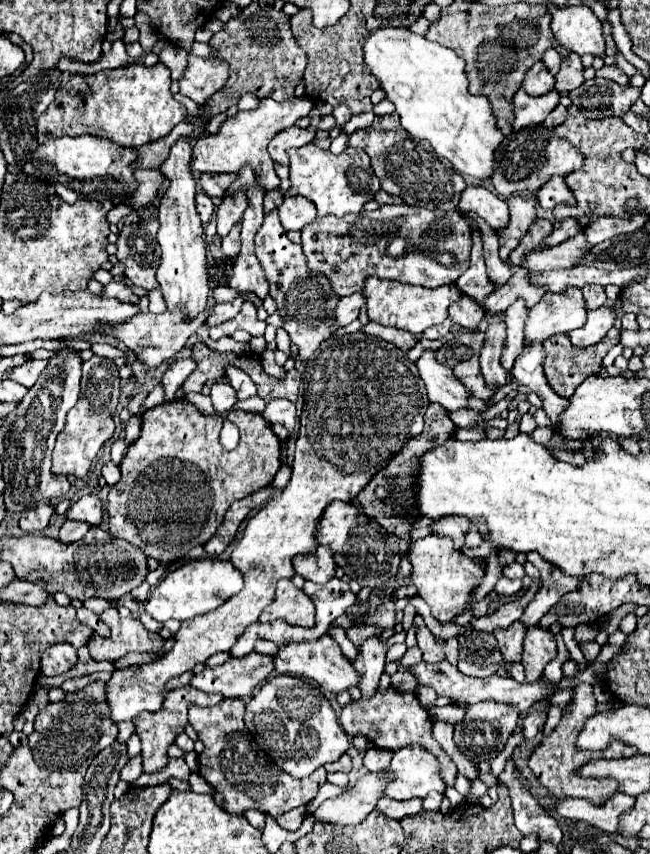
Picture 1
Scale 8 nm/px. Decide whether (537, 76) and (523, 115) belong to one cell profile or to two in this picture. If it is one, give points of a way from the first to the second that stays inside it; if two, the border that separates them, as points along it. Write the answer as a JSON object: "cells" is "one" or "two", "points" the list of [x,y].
{"cells":"two","points":[[522,88],[526,93],[534,97],[541,97],[555,90]]}

